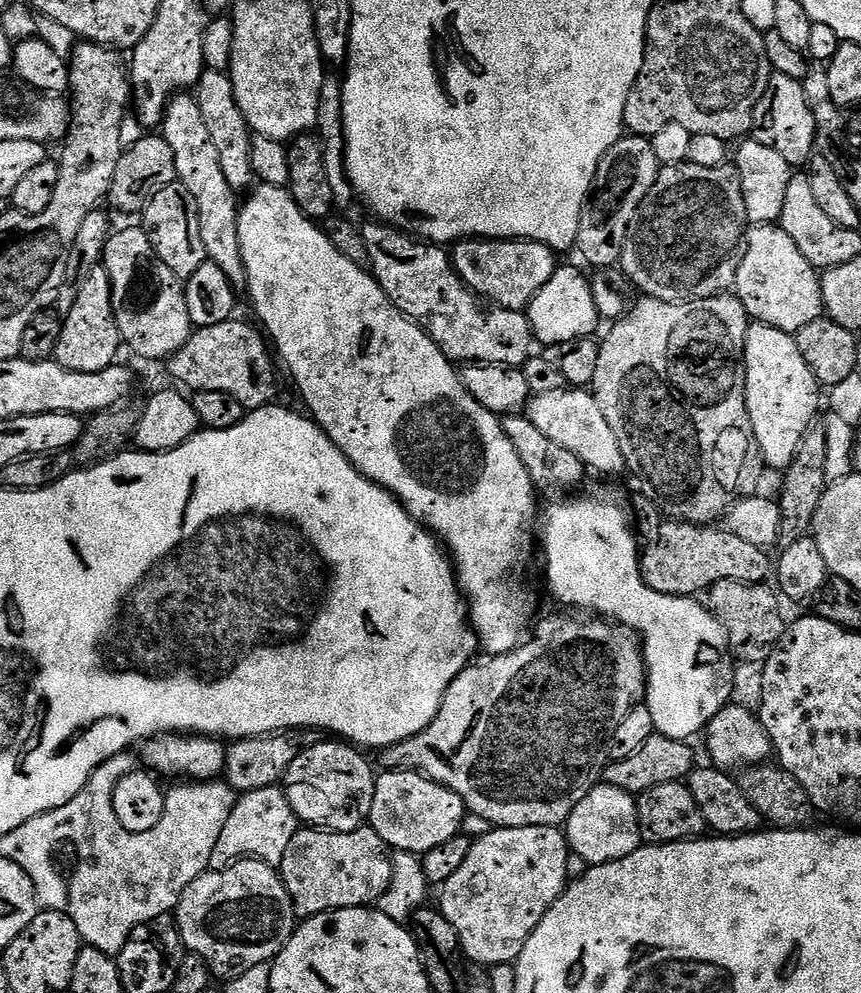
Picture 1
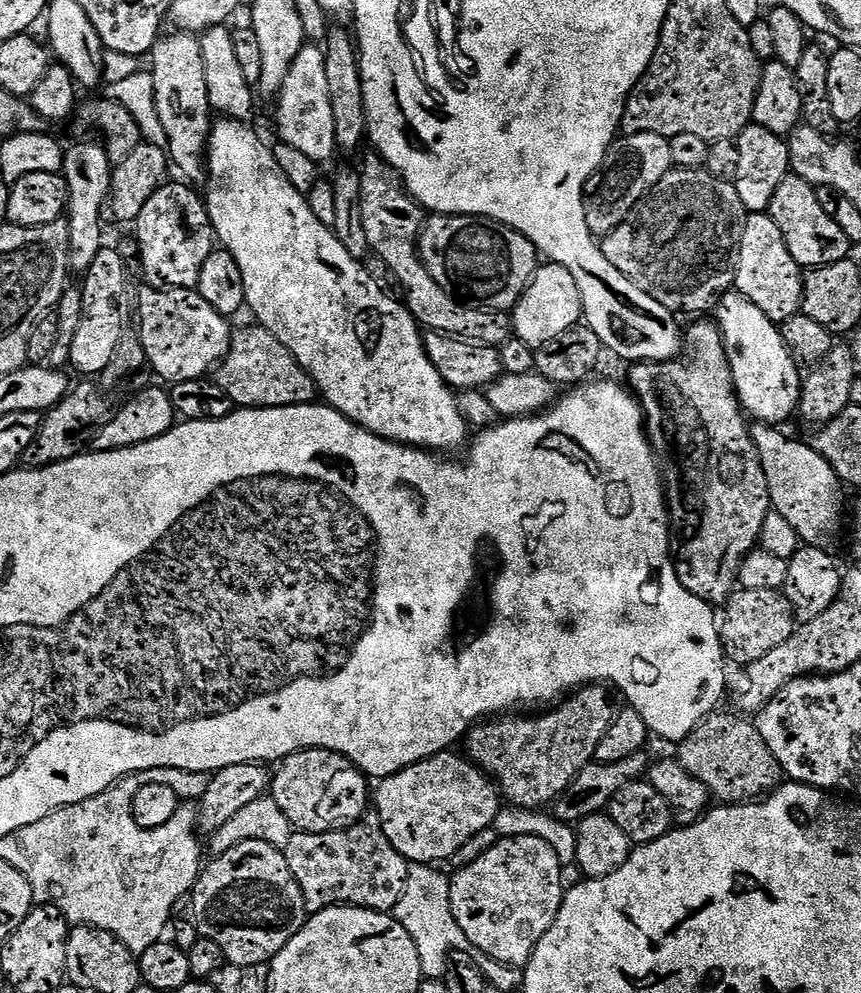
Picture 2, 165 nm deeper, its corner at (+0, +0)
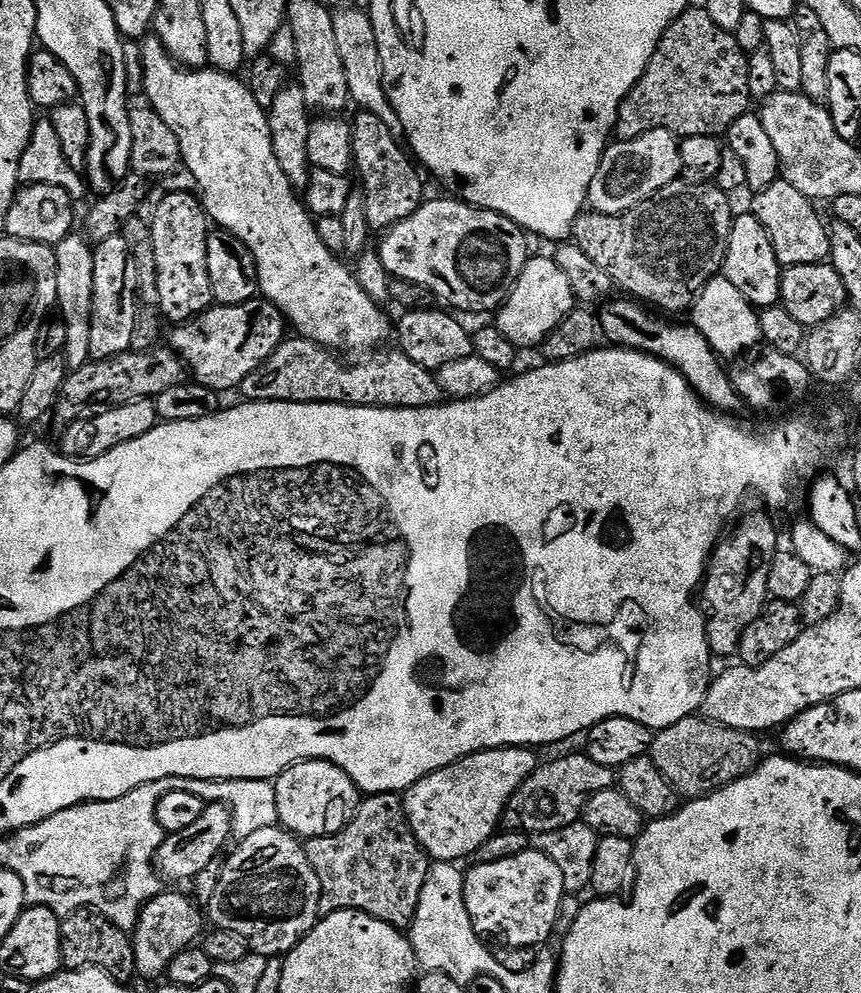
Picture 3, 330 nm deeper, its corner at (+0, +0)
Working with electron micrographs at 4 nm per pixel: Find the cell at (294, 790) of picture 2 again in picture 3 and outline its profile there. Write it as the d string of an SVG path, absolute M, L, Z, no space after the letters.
M302 760L277 776L278 820L287 831L300 838L338 834L356 816L362 793L356 783L328 760Z

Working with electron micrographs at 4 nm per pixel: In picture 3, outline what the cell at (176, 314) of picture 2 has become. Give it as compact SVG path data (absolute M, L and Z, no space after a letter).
M257 298L247 300L241 304L221 304L207 308L193 320L185 320L183 324L175 325L171 330L172 341L170 347L181 360L184 361L187 371L194 375L195 383L206 386L210 390L227 394L228 391L239 389L240 383L246 378L246 374L254 374L270 354L276 352L276 347L284 343L286 339L286 321L284 316L268 300Z

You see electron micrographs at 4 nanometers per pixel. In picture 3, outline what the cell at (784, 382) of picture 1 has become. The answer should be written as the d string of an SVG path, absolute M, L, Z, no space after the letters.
M723 274L716 276L696 295L690 309L691 327L696 328L710 342L721 358L740 358L761 343L760 312L742 298L742 293Z

